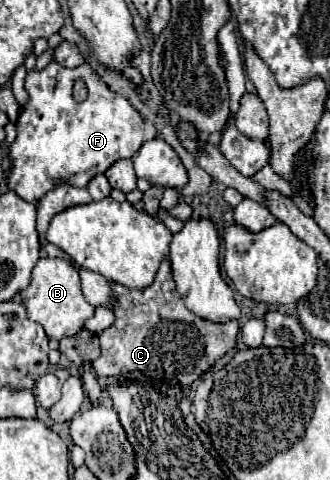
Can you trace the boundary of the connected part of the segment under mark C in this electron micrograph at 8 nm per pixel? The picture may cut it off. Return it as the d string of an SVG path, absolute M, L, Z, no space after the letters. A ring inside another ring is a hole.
M167 260L161 262L153 284L149 286L149 298L143 298L145 288L127 288L123 284L111 284L115 324L101 332L101 356L93 362L99 376L111 378L155 378L161 382L173 382L191 386L199 380L219 356L235 348L237 320L211 322L191 310L175 290L171 278L171 266ZM159 330L159 338L153 338Z

